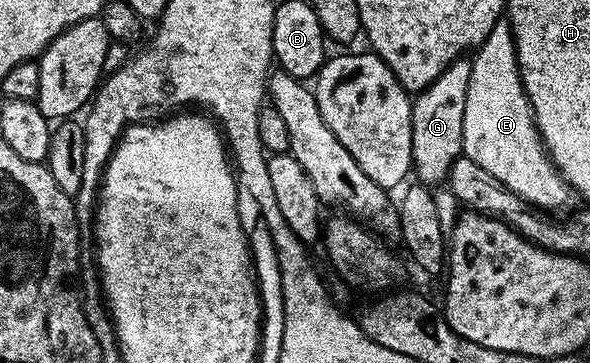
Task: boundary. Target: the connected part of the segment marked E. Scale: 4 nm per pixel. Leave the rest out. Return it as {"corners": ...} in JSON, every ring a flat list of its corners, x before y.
{"corners":[[501,18,471,57,470,88,466,90,466,118,462,118,463,155,494,174,514,194,539,210,564,208,570,189,540,140,536,119,522,86,512,27]]}

